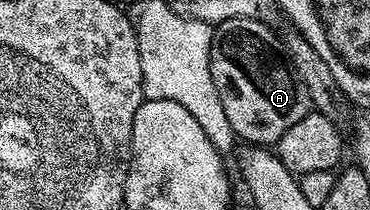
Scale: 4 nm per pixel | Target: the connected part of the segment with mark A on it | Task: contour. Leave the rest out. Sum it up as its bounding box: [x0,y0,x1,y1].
[210,17,312,147]

